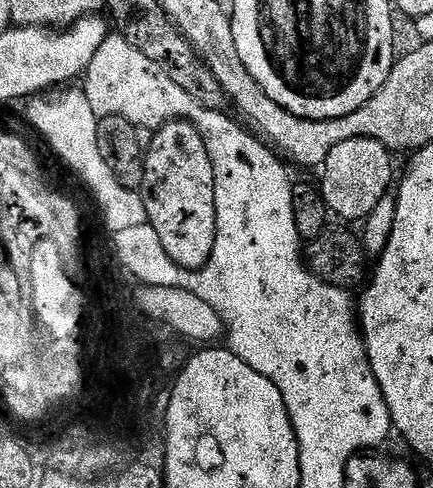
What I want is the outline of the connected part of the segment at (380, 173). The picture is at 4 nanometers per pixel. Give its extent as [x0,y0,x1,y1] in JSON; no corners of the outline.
[320,136,395,221]

